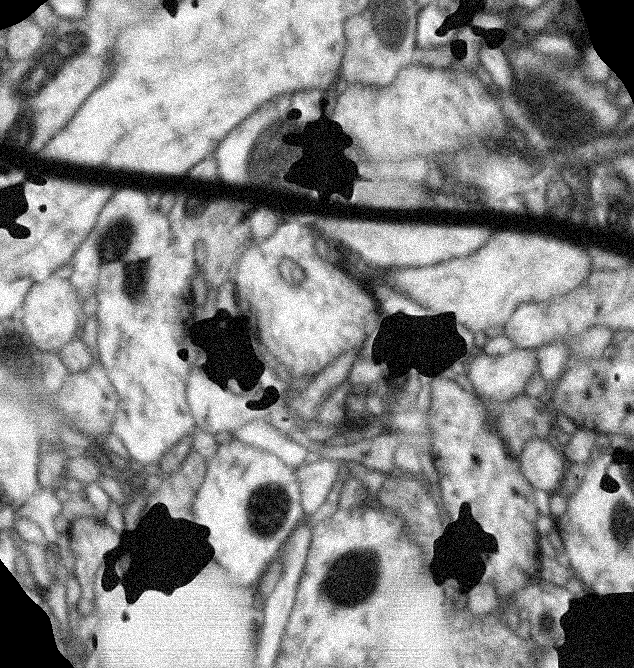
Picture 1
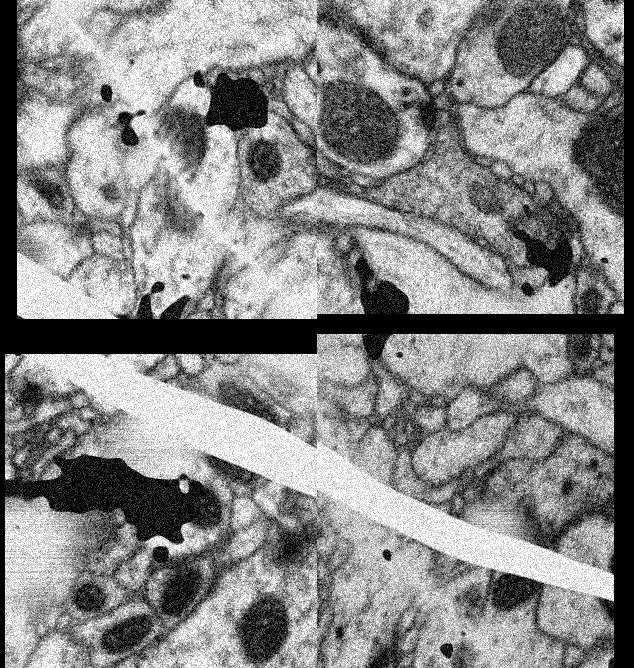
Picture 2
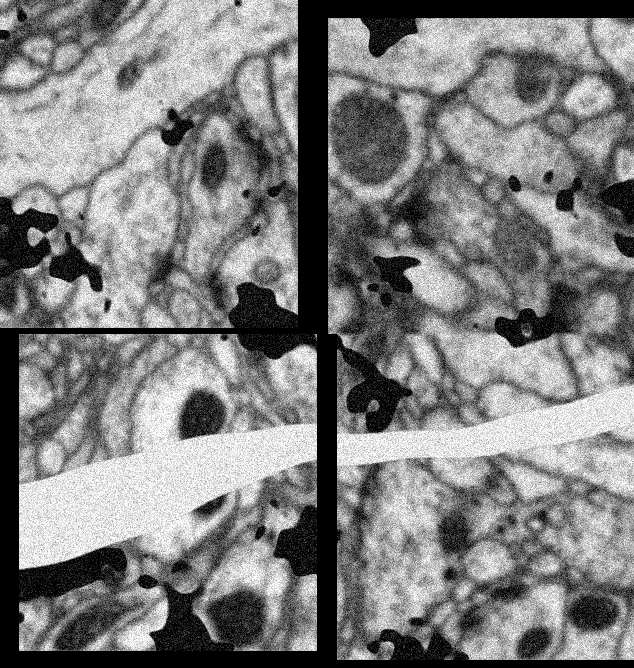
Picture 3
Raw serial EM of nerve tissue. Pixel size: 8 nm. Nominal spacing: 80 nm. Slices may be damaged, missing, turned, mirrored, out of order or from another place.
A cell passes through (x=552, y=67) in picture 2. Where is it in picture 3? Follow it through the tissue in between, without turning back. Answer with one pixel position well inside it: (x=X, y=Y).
(x=589, y=95)

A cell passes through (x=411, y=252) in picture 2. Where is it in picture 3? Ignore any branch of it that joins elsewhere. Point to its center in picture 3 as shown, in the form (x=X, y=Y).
(x=476, y=339)

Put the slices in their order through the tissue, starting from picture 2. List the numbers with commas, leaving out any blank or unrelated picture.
2, 1, 3

